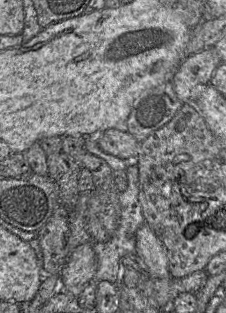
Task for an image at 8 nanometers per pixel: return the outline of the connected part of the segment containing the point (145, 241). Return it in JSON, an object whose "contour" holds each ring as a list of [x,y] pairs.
{"contour":[[[146,223],[136,233],[136,254],[145,262],[148,277],[158,279],[171,277],[165,248]]]}

